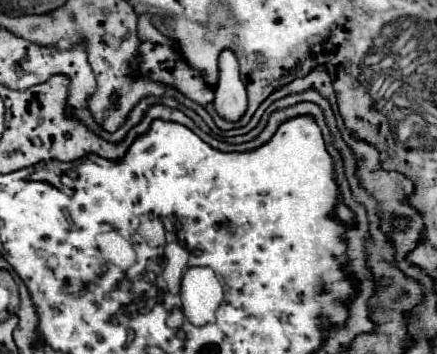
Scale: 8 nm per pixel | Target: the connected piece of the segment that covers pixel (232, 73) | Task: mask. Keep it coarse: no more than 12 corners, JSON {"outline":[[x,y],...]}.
{"outline":[[231,51],[219,55],[215,111],[239,121],[247,91]]}

